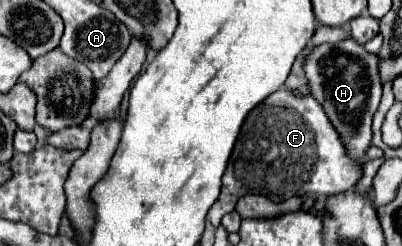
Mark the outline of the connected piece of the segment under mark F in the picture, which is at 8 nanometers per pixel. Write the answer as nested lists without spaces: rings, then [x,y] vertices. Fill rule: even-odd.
[[[282,87],[266,97],[246,117],[232,151],[232,159],[228,161],[228,169],[222,177],[222,193],[208,211],[208,219],[212,227],[218,229],[220,219],[230,213],[236,207],[238,197],[246,193],[266,195],[274,203],[282,203],[288,197],[302,195],[306,191],[328,197],[338,195],[352,189],[362,179],[362,169],[362,161],[348,159],[344,153],[344,143],[340,143],[340,135],[336,135],[336,129],[328,123],[324,107],[320,107],[312,95],[298,97]]]

